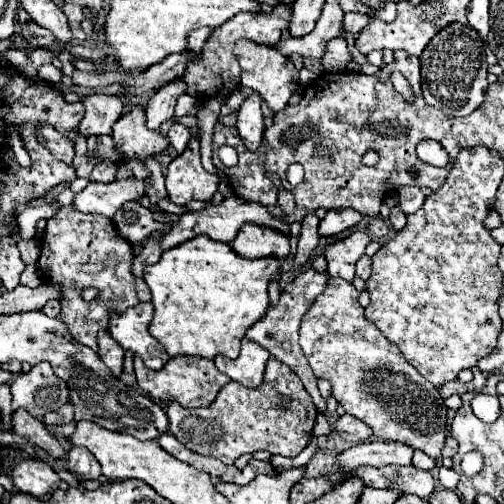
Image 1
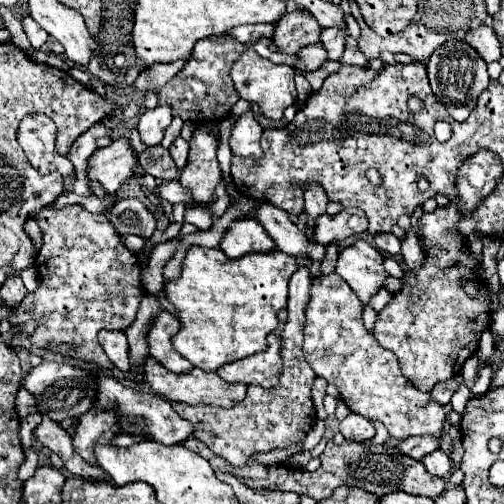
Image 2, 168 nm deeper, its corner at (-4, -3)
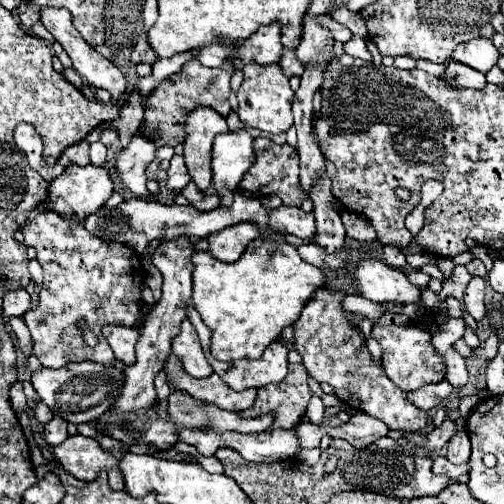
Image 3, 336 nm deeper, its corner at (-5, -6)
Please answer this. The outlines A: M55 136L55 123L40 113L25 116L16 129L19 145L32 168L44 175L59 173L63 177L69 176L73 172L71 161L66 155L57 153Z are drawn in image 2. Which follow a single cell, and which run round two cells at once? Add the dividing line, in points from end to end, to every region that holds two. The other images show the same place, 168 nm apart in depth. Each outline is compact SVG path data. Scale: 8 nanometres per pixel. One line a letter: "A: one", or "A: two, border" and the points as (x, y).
A: one

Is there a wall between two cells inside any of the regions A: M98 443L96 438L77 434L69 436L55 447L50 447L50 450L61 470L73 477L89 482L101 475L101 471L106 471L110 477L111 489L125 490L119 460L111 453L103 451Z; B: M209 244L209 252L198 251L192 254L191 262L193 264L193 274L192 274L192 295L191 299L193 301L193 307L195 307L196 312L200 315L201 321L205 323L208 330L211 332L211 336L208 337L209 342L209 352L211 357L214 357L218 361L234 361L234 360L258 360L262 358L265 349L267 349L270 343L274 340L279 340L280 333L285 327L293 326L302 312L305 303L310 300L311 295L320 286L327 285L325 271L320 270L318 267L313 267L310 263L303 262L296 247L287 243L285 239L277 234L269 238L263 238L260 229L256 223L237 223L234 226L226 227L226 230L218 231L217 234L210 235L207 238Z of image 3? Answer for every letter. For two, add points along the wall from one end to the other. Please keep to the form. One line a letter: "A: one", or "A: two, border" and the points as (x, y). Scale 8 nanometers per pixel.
A: one
B: two, border (261, 235), (255, 238), (239, 257), (232, 262), (220, 260), (209, 251)

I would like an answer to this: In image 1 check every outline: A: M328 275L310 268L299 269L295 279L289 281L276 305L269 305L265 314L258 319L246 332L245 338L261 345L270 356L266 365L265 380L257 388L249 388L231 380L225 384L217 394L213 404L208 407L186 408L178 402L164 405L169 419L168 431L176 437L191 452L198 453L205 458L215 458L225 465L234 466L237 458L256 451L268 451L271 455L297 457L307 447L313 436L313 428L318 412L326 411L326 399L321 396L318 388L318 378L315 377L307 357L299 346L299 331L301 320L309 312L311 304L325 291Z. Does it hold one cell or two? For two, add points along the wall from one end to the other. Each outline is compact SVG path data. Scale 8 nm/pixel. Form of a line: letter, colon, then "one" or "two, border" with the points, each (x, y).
A: two, border (270, 357), (273, 356), (286, 364), (298, 376), (318, 411)

